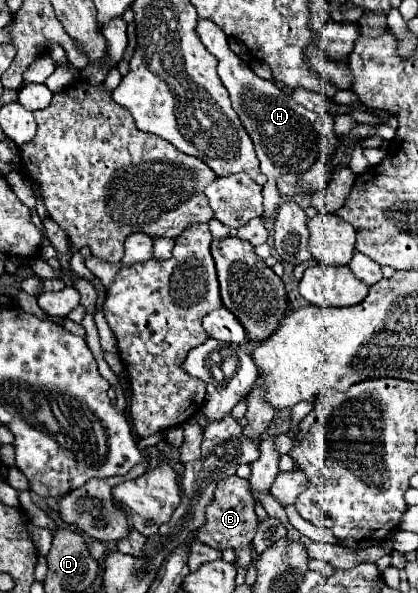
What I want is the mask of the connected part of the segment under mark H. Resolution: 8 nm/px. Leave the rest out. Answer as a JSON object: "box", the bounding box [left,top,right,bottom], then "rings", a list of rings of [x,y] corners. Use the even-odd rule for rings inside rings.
{"box":[196,19,340,217],"rings":[[[198,19],[196,35],[202,41],[202,45],[218,59],[218,75],[222,79],[222,85],[228,89],[232,109],[238,113],[244,129],[248,131],[256,157],[260,161],[260,171],[267,177],[264,185],[264,217],[272,217],[274,209],[278,207],[282,198],[277,190],[276,179],[284,173],[302,173],[304,169],[312,167],[312,161],[316,157],[328,157],[336,153],[336,145],[340,145],[340,137],[332,133],[334,115],[316,115],[314,111],[308,111],[306,107],[298,105],[290,93],[276,87],[274,81],[260,79],[242,59],[238,59],[228,49],[228,37],[218,25],[212,25],[212,21]]]}

